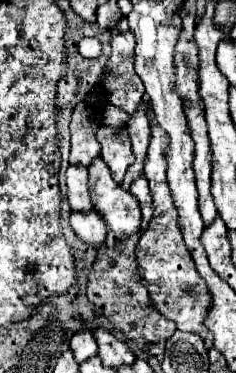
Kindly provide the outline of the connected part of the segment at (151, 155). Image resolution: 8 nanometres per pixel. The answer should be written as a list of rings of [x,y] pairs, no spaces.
[[[148,106],[148,120],[150,120],[150,130],[152,130],[152,140],[148,146],[148,158],[144,166],[144,174],[150,184],[150,194],[154,202],[154,214],[148,224],[148,228],[142,232],[138,246],[136,246],[136,260],[142,268],[142,278],[146,280],[146,288],[150,292],[154,308],[166,316],[168,320],[174,320],[178,330],[194,332],[206,340],[206,350],[212,348],[212,336],[204,326],[204,318],[210,306],[210,292],[206,284],[200,280],[192,256],[184,246],[182,232],[178,228],[178,212],[174,208],[174,200],[170,196],[170,188],[166,184],[166,148],[168,148],[168,136],[162,132],[158,120],[154,120],[154,110]]]

